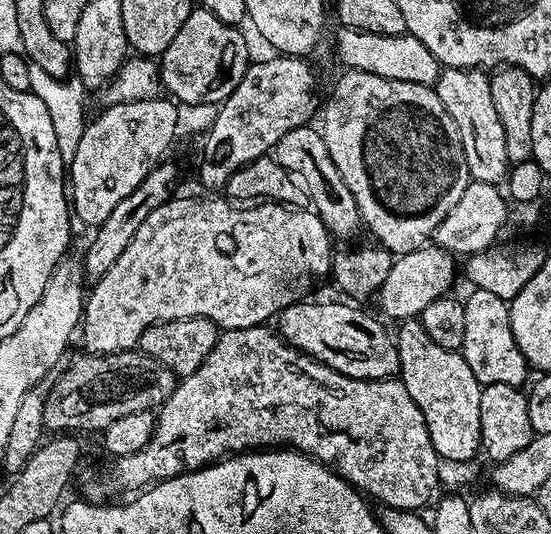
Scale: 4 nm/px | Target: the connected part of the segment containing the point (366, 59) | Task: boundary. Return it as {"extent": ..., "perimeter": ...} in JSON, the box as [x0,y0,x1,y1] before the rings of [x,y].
{"extent":[337,29,443,85],"perimeter":[[[341,29],[337,35],[337,55],[345,62],[346,68],[375,73],[379,77],[387,77],[395,81],[411,81],[426,85],[436,84],[443,68],[437,59],[414,35],[379,35],[366,31]]]}

